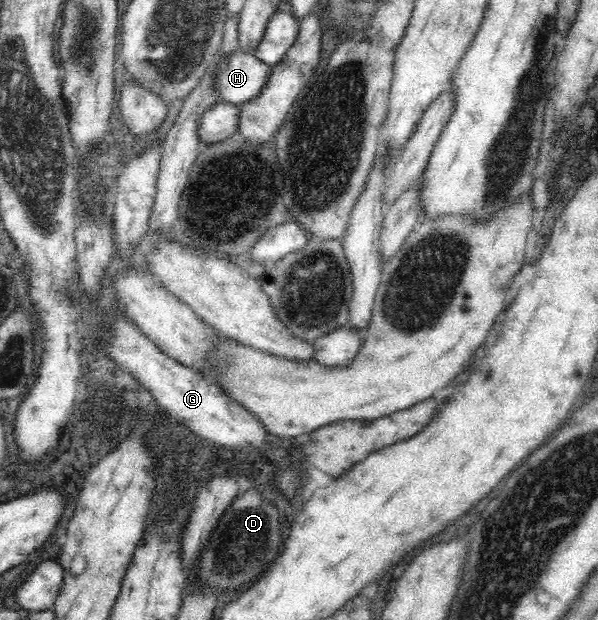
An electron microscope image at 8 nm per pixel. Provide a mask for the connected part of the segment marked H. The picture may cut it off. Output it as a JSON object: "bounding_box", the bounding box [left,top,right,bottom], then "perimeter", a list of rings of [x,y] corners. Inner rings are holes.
{"bounding_box":[207,46,271,105],"perimeter":[[[239,46],[231,54],[215,54],[207,70],[211,71],[215,95],[219,95],[219,99],[224,102],[237,105],[259,94],[271,65]]]}

